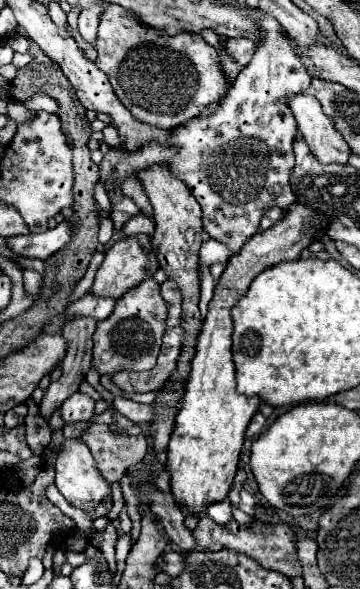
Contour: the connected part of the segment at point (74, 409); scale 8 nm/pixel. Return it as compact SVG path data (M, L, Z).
M72 395L62 403L62 417L64 421L88 421L94 415L96 403L88 395Z

